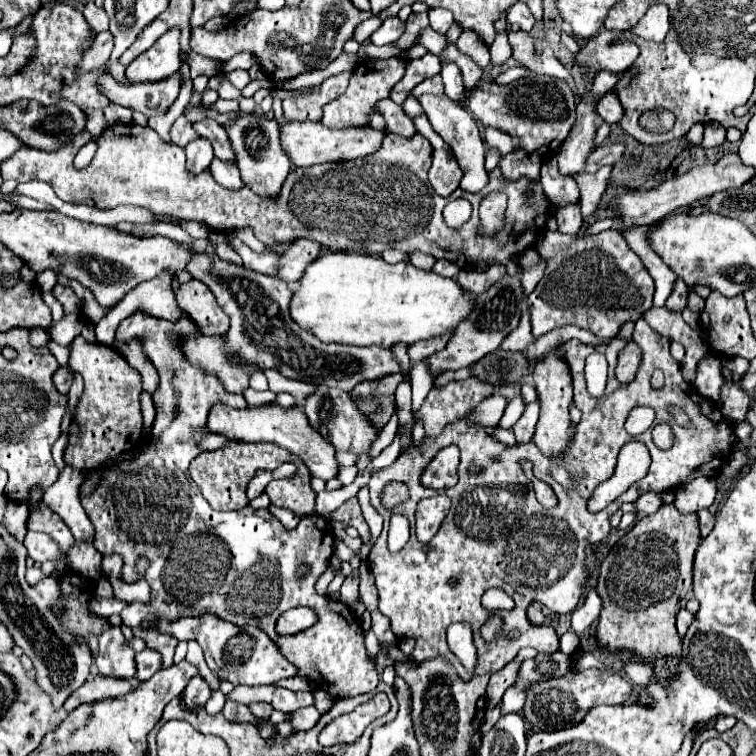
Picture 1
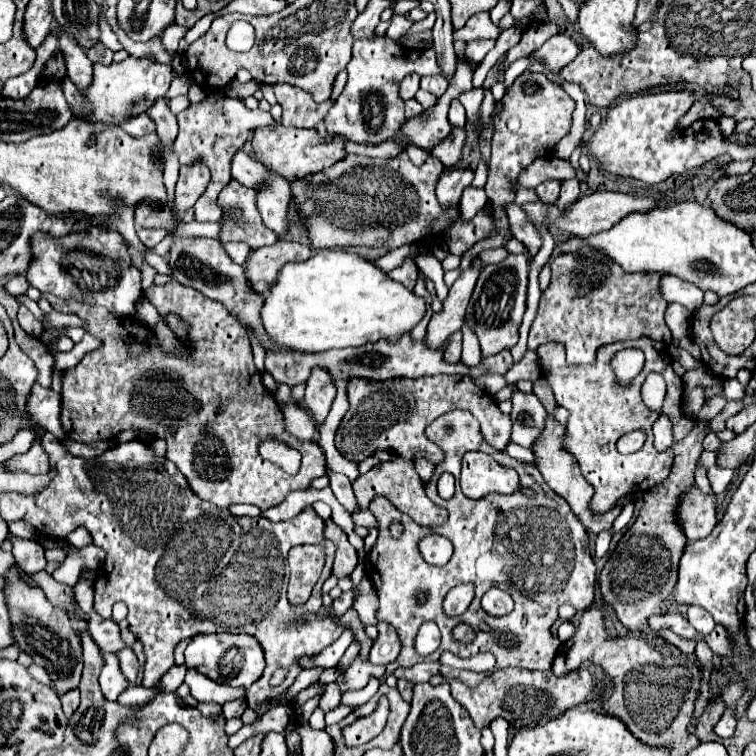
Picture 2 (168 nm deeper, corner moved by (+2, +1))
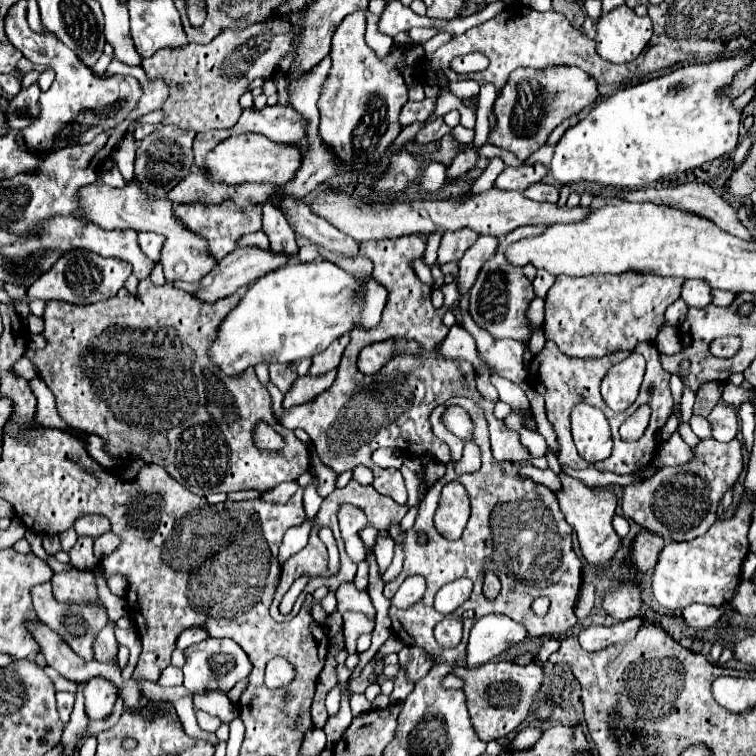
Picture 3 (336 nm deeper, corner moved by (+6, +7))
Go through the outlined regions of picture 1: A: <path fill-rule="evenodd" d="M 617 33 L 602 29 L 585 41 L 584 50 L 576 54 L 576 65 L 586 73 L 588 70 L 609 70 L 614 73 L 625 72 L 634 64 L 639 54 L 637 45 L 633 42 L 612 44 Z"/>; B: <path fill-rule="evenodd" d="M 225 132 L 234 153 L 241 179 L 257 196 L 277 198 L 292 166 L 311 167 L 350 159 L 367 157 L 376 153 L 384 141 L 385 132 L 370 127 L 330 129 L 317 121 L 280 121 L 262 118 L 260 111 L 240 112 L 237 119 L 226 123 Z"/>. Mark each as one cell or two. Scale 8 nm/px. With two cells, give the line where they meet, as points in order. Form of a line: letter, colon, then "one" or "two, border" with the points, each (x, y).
A: one
B: two, border (277, 121), (279, 125), (280, 146), (292, 165)

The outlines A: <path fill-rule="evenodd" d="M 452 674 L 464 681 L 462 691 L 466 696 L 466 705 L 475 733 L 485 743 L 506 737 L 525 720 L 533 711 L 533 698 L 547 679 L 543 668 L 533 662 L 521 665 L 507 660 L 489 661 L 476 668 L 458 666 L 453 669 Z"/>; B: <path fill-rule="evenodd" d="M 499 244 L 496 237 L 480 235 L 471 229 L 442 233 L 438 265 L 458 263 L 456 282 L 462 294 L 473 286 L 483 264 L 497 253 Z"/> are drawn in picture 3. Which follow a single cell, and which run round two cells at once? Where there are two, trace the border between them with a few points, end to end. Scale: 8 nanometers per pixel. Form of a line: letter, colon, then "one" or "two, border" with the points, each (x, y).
A: one
B: two, border (479, 234), (467, 248), (457, 262)

